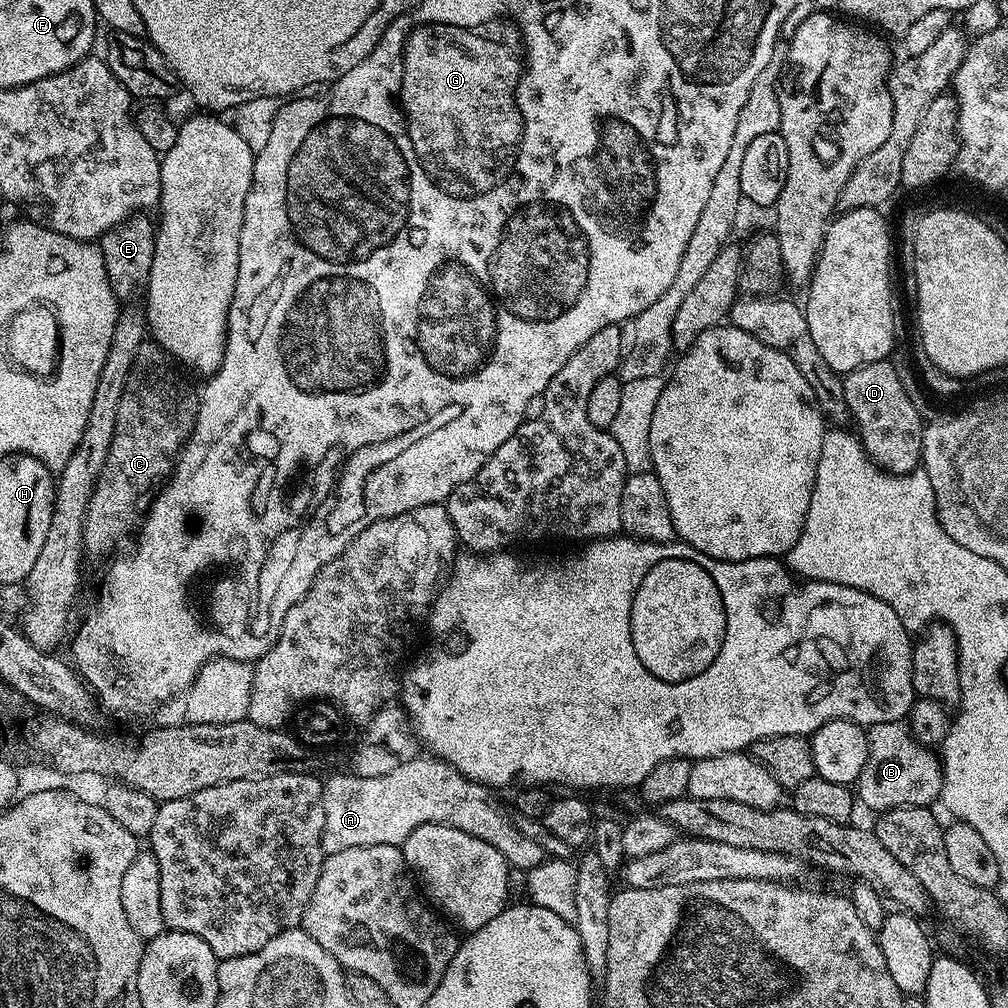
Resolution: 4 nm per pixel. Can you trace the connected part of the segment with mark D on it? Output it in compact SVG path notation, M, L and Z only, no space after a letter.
M891 359L870 362L843 377L844 401L849 417L856 419L855 431L865 454L886 472L904 476L917 471L922 461L922 419L904 380Z

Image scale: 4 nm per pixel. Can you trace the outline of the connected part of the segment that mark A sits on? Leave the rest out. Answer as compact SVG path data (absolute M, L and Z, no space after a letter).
M421 754L416 759L398 766L398 770L390 770L390 774L382 774L382 778L362 778L345 774L332 776L324 780L324 851L331 854L338 850L350 850L354 846L382 846L383 844L403 845L414 830L423 824L449 824L458 830L466 830L466 834L474 834L474 838L482 838L482 842L490 842L498 854L512 868L532 869L546 860L546 853L538 842L530 842L518 830L515 819L504 813L502 805L496 801L497 793L489 789L487 784L479 784L466 778L454 766L445 760L437 760L431 754Z

